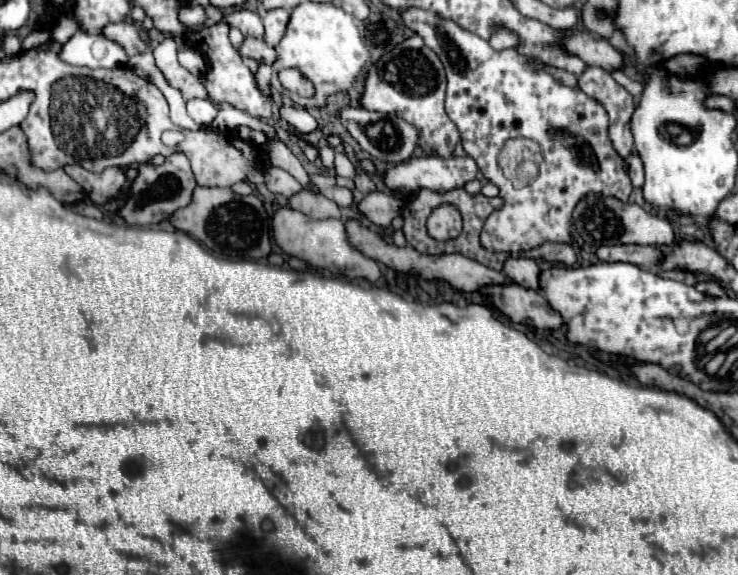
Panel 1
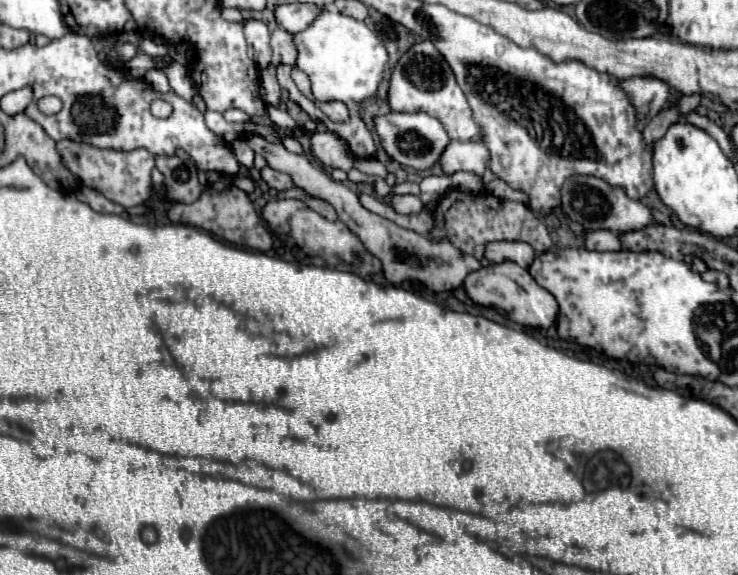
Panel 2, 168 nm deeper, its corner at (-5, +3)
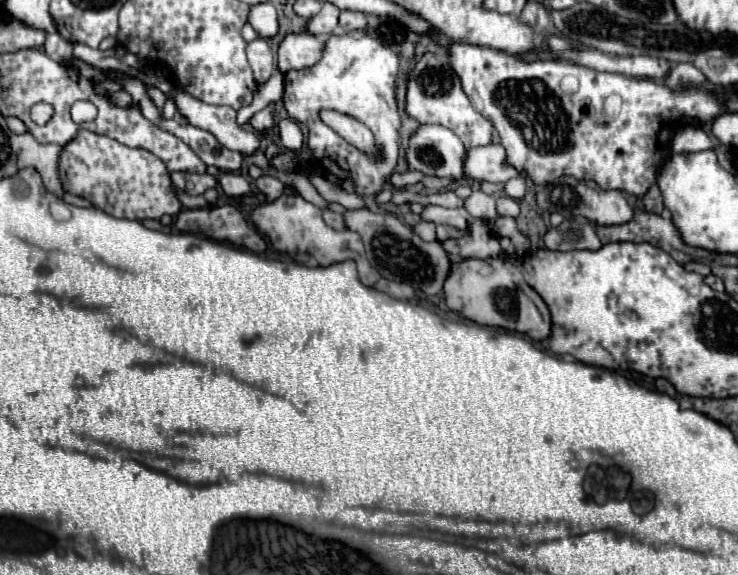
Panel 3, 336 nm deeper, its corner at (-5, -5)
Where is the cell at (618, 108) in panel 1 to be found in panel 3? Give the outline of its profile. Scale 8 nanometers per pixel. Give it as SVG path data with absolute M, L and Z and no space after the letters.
M674 64L674 70L668 74L666 78L666 86L668 88L680 88L684 84L694 84L694 86L702 86L706 84L704 74L700 74L700 70L696 70L692 64Z

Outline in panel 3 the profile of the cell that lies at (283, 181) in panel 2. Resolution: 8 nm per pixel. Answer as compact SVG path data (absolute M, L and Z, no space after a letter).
M260 176L256 180L256 186L262 194L266 194L268 200L276 200L278 196L282 196L282 190L284 190L284 184L272 176Z

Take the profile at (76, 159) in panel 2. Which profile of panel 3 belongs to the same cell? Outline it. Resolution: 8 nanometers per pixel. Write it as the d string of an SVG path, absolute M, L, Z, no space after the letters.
M80 130L76 138L62 148L60 180L66 192L86 198L94 208L116 218L158 220L164 214L176 216L182 210L170 172L160 158L148 150L128 148L90 130Z

